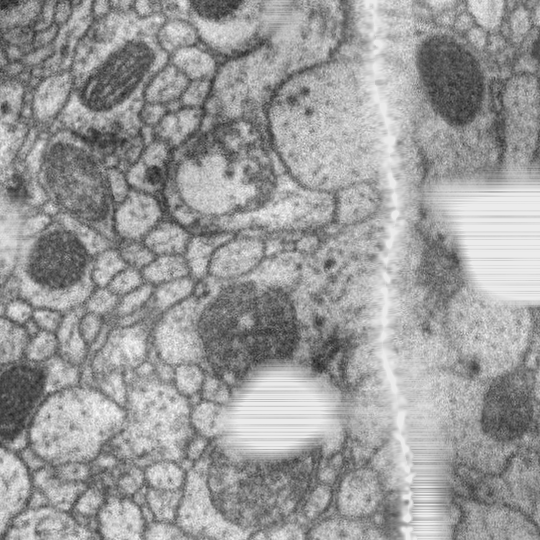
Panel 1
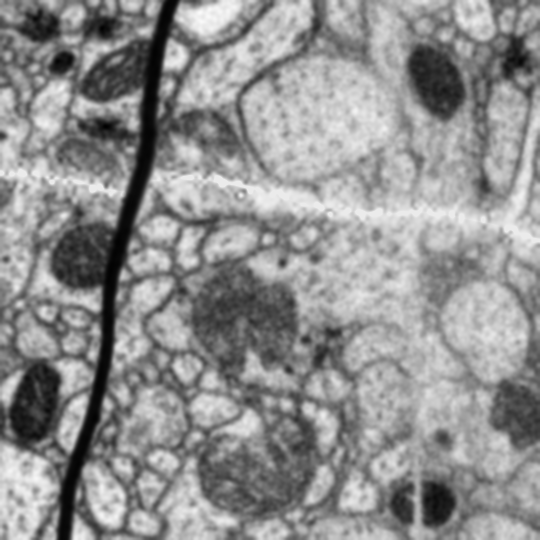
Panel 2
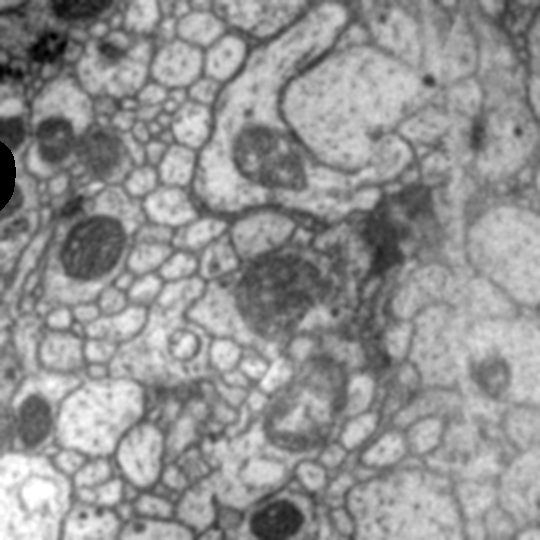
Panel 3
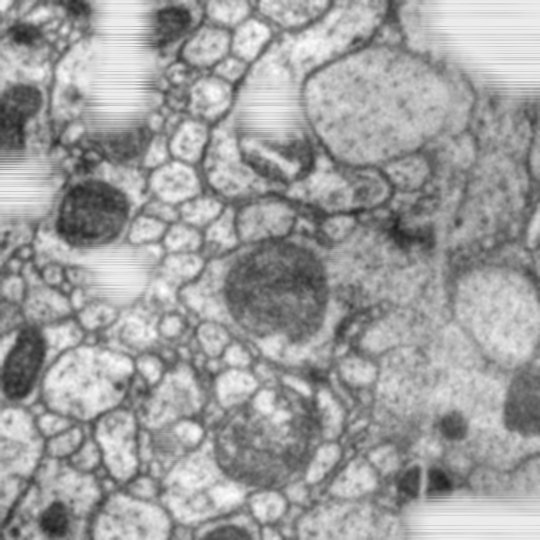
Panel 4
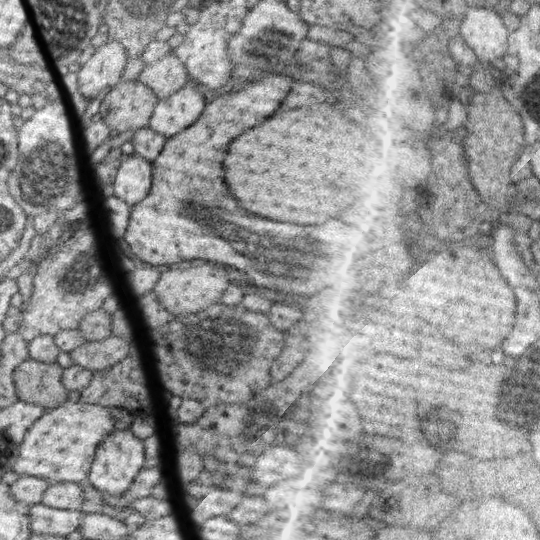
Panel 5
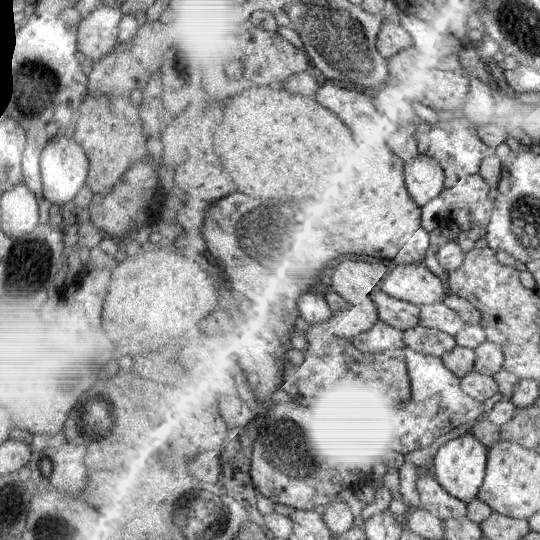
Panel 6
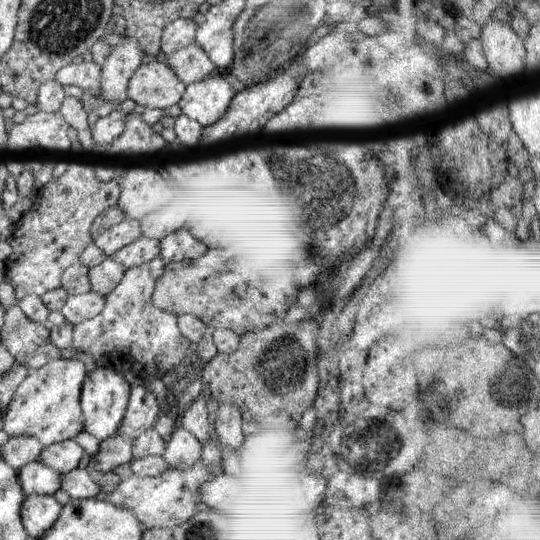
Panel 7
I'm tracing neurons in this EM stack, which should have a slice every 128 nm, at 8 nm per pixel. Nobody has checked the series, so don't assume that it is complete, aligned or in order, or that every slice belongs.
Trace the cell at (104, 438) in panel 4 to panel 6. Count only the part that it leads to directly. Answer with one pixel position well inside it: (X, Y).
(459, 467)

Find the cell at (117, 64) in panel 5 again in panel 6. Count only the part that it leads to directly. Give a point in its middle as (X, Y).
(479, 110)

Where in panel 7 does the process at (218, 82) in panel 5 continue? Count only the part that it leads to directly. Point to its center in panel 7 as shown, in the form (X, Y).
(217, 36)

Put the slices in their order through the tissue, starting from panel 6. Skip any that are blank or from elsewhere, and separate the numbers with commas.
6, 7, 5, 3, 4, 2, 1

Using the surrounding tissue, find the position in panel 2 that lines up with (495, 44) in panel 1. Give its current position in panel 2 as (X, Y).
(480, 52)

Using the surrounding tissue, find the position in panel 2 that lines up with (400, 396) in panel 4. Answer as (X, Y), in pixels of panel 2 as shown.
(385, 413)

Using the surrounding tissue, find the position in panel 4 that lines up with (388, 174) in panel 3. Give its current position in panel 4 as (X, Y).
(375, 213)

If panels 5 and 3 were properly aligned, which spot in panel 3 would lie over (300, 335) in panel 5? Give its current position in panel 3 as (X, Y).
(375, 251)

